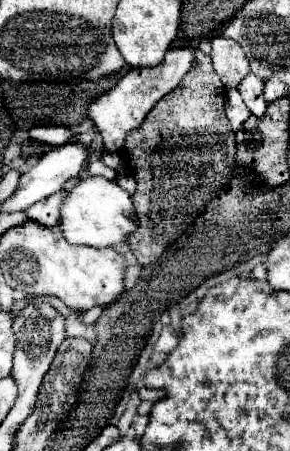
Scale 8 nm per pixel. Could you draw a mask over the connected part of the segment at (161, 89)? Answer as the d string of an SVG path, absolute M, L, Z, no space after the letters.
M170 49L160 65L154 67L134 67L130 69L118 85L114 85L110 91L102 93L94 101L90 101L86 115L88 119L98 127L98 131L104 137L104 145L110 153L120 153L124 147L124 137L128 131L136 129L142 125L150 109L176 85L182 81L184 73L192 67L194 61L194 51L192 49Z

